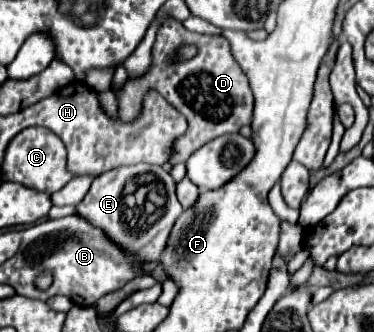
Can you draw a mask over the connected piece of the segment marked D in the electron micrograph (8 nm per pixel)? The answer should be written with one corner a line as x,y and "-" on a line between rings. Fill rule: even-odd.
164,22
152,48
152,66
148,72
140,78
128,78
118,90
114,90
118,100
118,116
126,122
136,118
142,106
142,96
150,88
156,88
188,120
188,134
176,142
176,158
172,158
172,164
186,162
186,158
190,158
192,152
202,148
206,142
224,134
236,134
242,126
252,124
254,94
248,86
246,74
230,54
228,40
222,36
194,34
180,22
-
188,44
196,46
196,56
178,62
176,50

